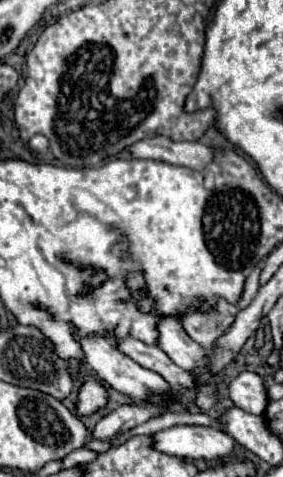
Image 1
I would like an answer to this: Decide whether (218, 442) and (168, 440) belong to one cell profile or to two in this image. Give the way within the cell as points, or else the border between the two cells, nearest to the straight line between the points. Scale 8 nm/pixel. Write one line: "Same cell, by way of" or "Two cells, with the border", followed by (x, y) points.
Same cell, by way of (192, 446)

